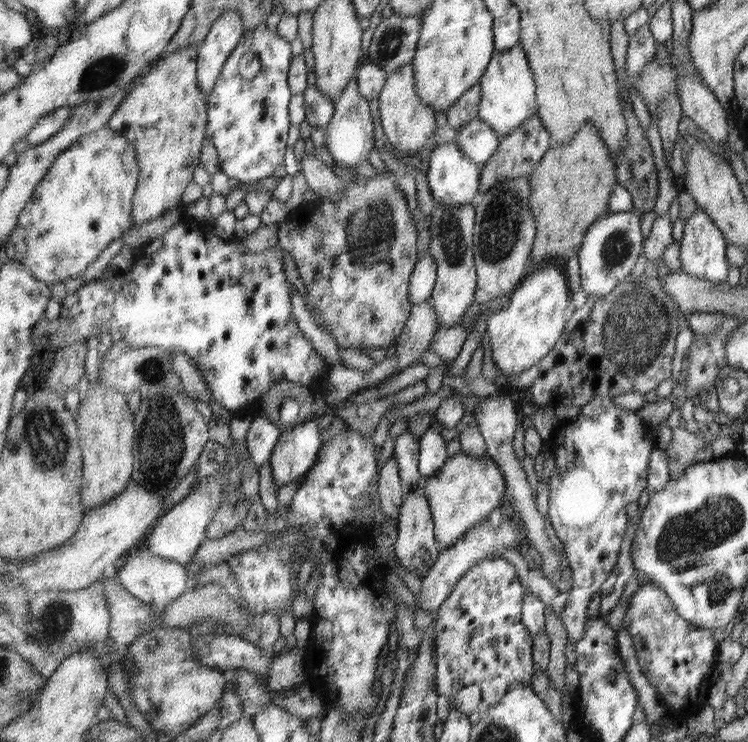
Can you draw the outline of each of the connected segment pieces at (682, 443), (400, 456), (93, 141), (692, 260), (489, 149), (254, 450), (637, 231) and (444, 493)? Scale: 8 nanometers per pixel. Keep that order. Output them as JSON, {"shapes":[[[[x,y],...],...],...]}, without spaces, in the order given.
{"shapes":[[[[683,424],[674,429],[665,451],[669,455],[672,479],[681,478],[690,466],[711,462],[715,458],[711,442],[695,436],[694,431],[683,428]]],[[[406,430],[395,439],[392,456],[397,457],[401,469],[401,481],[408,489],[421,484],[422,474],[419,470],[419,452],[421,441],[417,435]]],[[[103,127],[75,141],[63,151],[51,165],[46,177],[39,182],[34,197],[27,203],[19,223],[7,242],[6,255],[10,260],[19,260],[38,280],[48,286],[79,278],[91,262],[95,262],[103,250],[127,230],[134,228],[134,198],[139,184],[139,159],[135,143],[123,133]]],[[[697,210],[684,226],[684,235],[679,243],[678,260],[683,263],[683,269],[689,276],[711,283],[724,284],[728,281],[730,266],[727,260],[727,238],[721,228],[705,210]]],[[[481,117],[467,122],[463,130],[456,132],[454,140],[479,166],[485,166],[501,144],[497,131]]],[[[267,414],[251,420],[249,434],[247,434],[247,449],[257,467],[263,466],[273,456],[282,433],[281,428]]],[[[635,212],[610,214],[596,221],[578,252],[581,288],[587,296],[608,296],[628,279],[639,256],[644,252],[645,236],[641,232],[641,216]]],[[[467,452],[449,457],[438,473],[428,478],[425,486],[435,521],[435,538],[440,550],[453,547],[467,536],[477,522],[487,520],[506,505],[505,473],[488,452],[485,453],[485,457],[472,457]]]]}

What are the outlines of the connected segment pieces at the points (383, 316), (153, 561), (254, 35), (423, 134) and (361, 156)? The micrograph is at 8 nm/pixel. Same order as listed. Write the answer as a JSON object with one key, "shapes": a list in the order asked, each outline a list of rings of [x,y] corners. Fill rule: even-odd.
{"shapes":[[[[383,170],[375,177],[347,181],[343,195],[335,199],[318,200],[315,205],[302,205],[280,224],[278,240],[297,263],[299,277],[325,322],[325,332],[334,337],[341,349],[387,349],[396,343],[412,311],[410,281],[419,263],[417,226],[413,222],[409,204],[397,184],[398,176]]],[[[142,545],[130,553],[128,561],[118,571],[118,578],[133,596],[145,603],[151,603],[155,609],[161,609],[161,611],[167,609],[175,599],[183,596],[183,593],[188,592],[191,588],[191,578],[186,565],[157,557]]],[[[265,21],[249,29],[227,59],[209,99],[206,133],[217,150],[219,170],[233,180],[254,184],[275,176],[277,167],[283,164],[292,124],[290,104],[294,94],[289,78],[293,60],[292,42],[283,38],[277,28],[269,28]],[[245,54],[254,54],[260,62],[261,68],[252,79],[239,74],[239,62]]],[[[409,63],[388,75],[386,85],[378,98],[381,126],[386,141],[401,152],[418,152],[425,147],[433,137],[437,127],[437,111],[423,103],[415,85],[415,65]]],[[[356,72],[353,81],[347,85],[347,90],[335,100],[335,116],[326,128],[326,148],[335,162],[342,163],[346,168],[357,166],[362,160],[369,162],[369,152],[375,148],[375,120],[369,110],[369,99],[365,99],[358,88]]]]}

